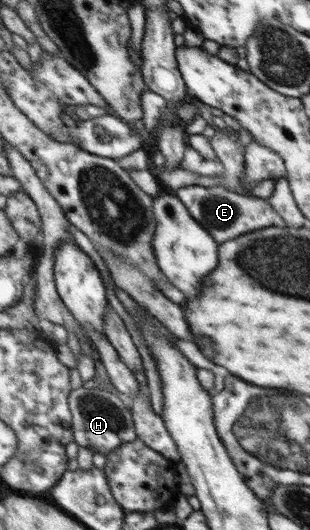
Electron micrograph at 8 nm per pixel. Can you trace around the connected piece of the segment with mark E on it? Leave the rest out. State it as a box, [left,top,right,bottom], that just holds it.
[172,185,278,243]

